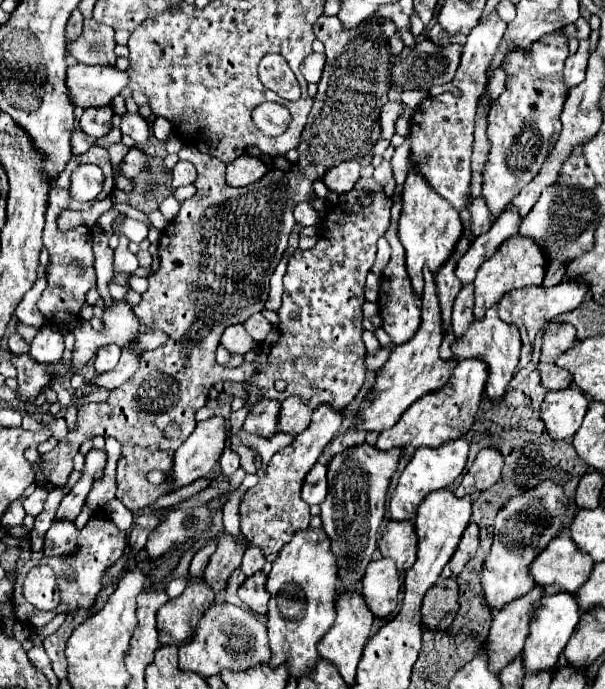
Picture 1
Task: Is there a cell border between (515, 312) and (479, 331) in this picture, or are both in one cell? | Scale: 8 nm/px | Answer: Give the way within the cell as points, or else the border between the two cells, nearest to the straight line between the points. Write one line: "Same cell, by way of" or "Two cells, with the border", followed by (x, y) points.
Two cells, with the border (497, 307), (500, 318), (508, 324), (517, 326), (520, 331), (522, 349), (517, 369)

